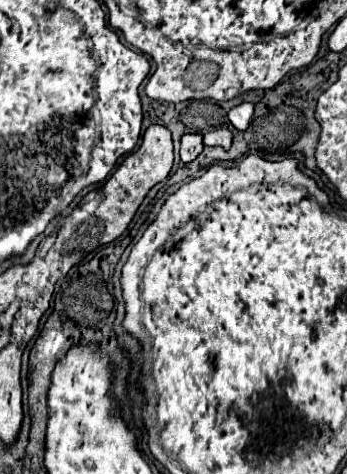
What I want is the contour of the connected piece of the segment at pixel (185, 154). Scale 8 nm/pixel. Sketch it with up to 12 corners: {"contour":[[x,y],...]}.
{"contour":[[182,135],[180,159],[194,161],[204,149],[202,135]]}

